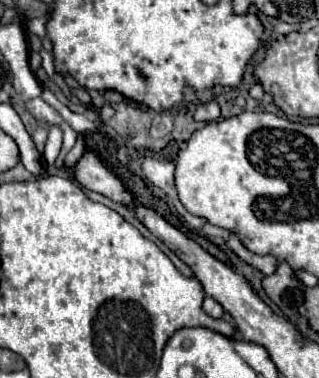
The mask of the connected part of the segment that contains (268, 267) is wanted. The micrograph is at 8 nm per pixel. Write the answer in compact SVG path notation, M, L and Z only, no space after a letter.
M235 233L229 235L227 245L233 249L235 255L239 255L245 263L253 265L255 269L259 269L263 275L271 275L271 273L275 271L275 267L277 267L277 259L275 259L273 255L257 255L257 253L251 253L251 251L241 243L241 239L239 239Z

